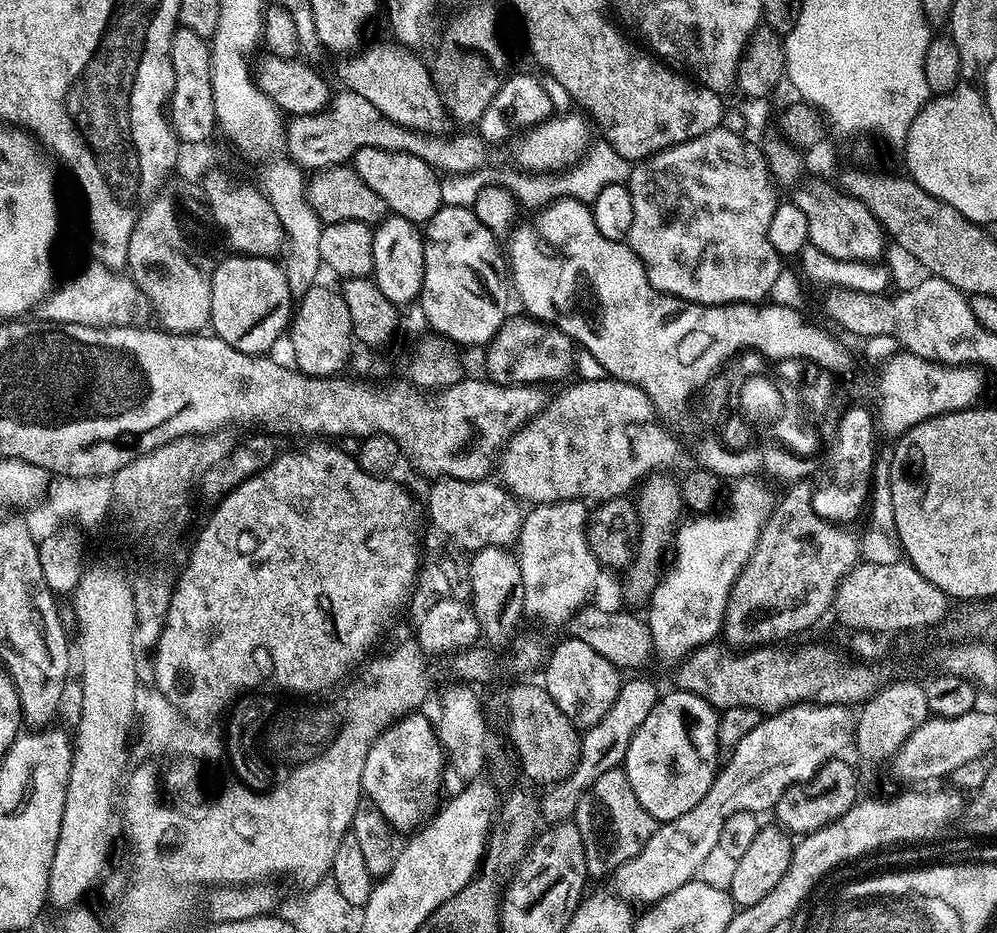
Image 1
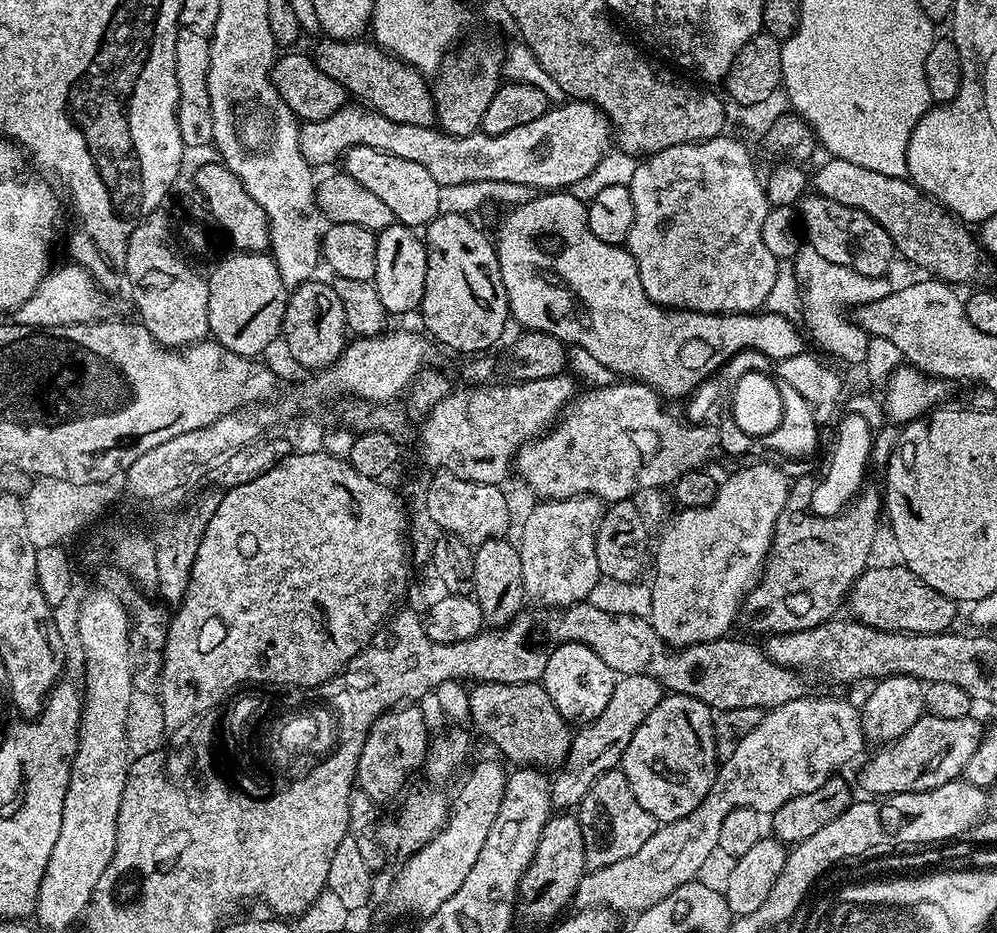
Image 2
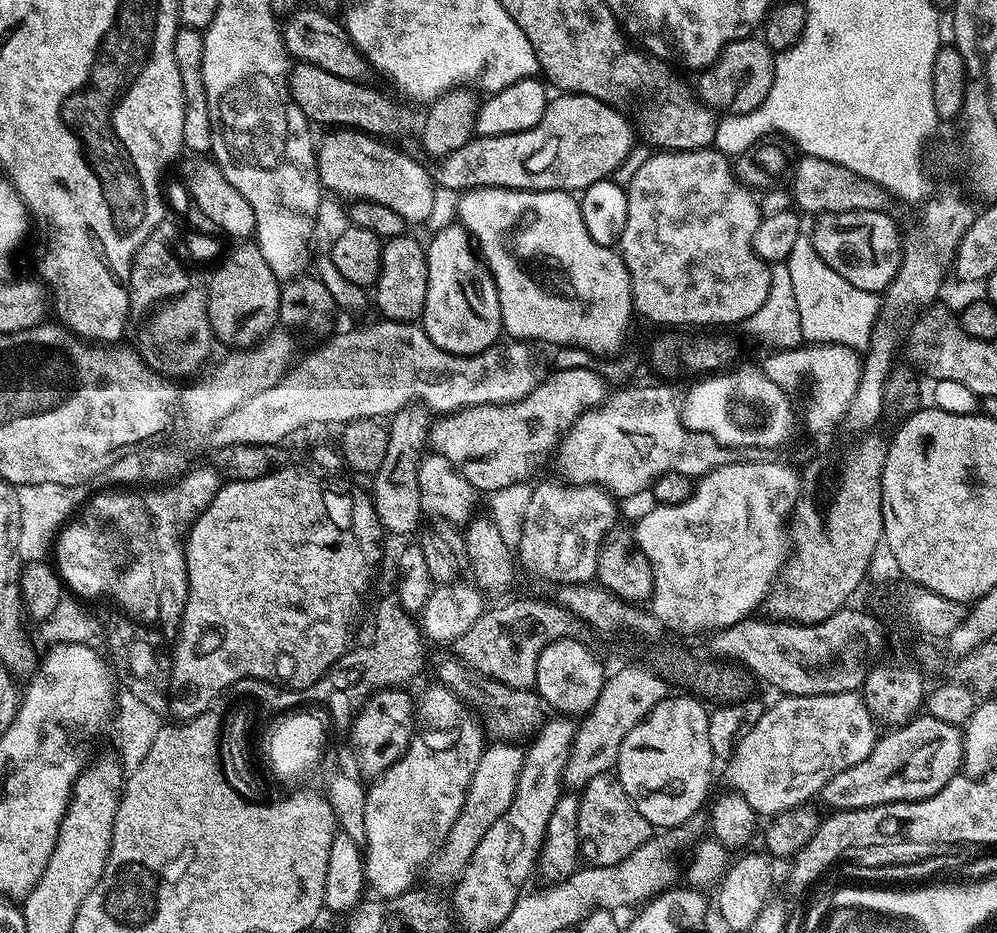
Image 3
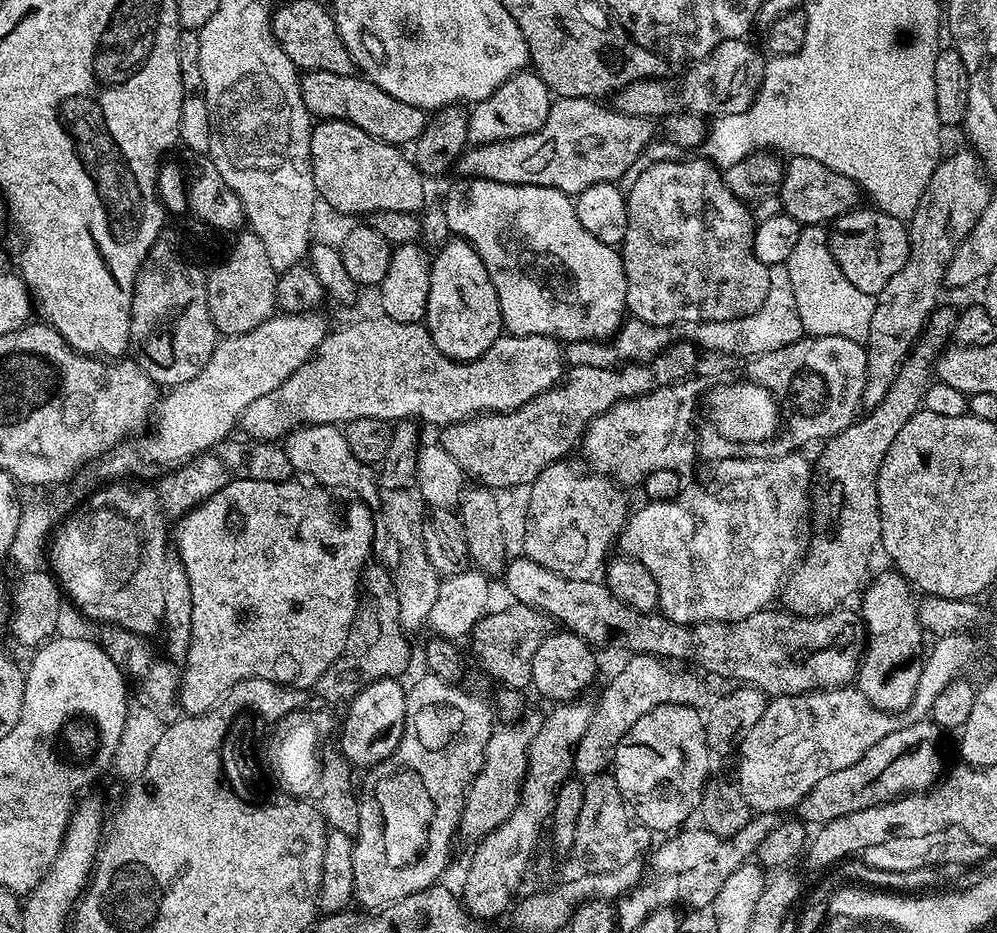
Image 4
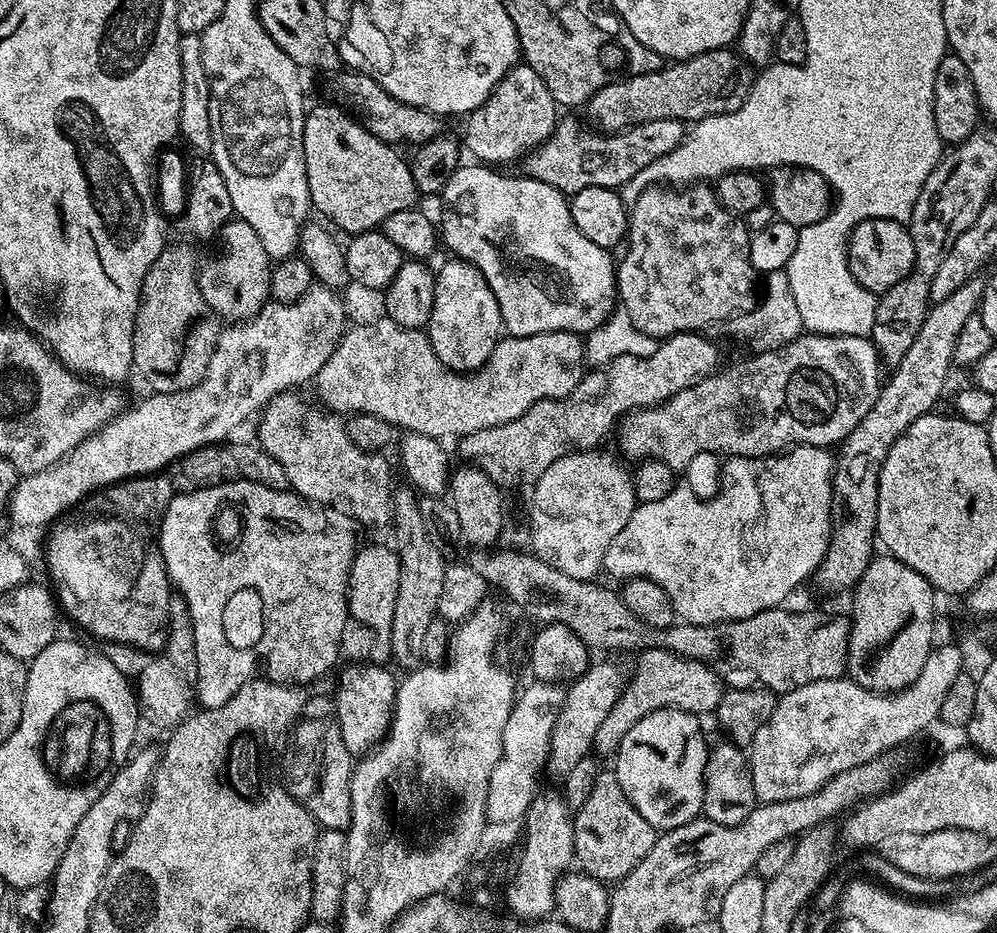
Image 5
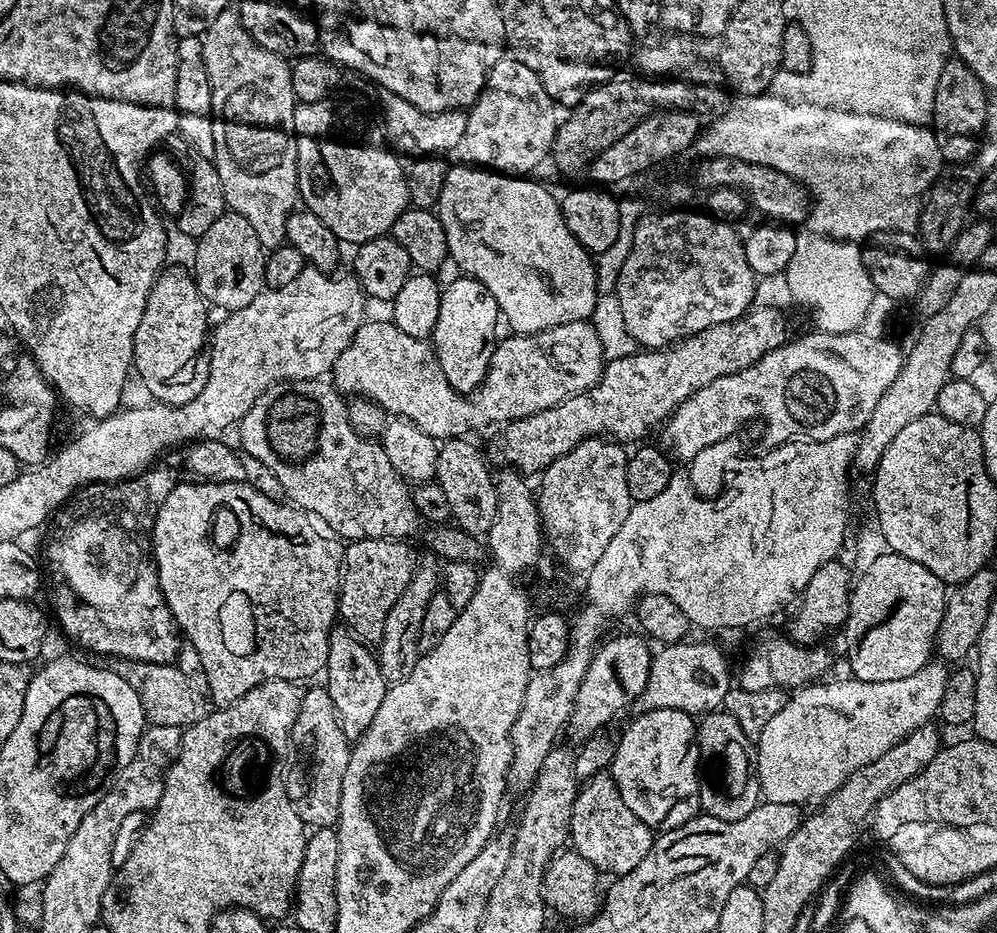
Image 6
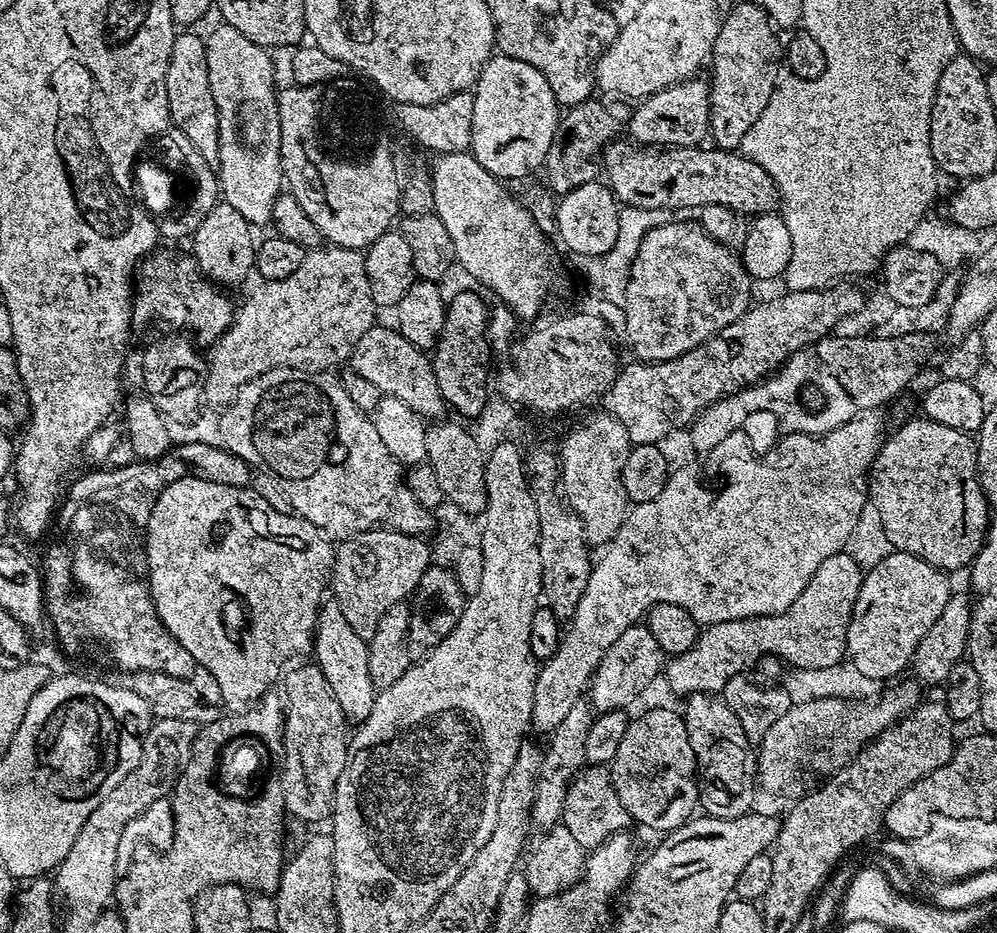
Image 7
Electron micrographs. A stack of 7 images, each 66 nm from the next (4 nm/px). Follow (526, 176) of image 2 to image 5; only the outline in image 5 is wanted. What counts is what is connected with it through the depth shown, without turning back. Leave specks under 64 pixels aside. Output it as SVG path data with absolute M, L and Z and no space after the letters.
M561 119L544 143L523 157L523 171L531 179L546 182L565 194L575 194L590 186L619 190L634 178L634 174L638 174L638 170L670 154L670 150L677 148L686 135L683 120L655 120L611 134L588 128L583 128L576 120Z

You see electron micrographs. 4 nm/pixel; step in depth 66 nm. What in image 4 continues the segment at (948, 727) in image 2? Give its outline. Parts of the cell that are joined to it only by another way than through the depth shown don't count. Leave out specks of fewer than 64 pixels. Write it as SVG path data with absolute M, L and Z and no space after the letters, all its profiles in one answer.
M922 719L904 729L894 730L878 741L852 766L821 779L810 794L796 805L794 812L805 825L823 826L834 818L873 808L901 796L927 792L945 775L944 756L940 753L942 729L931 719Z

